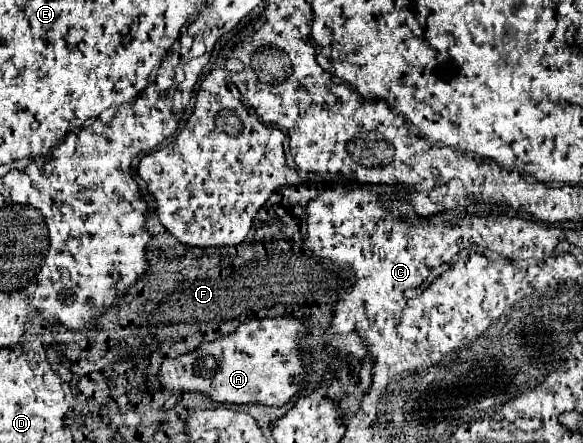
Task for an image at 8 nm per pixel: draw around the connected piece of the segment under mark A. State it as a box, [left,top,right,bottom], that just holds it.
[158,319,306,405]

